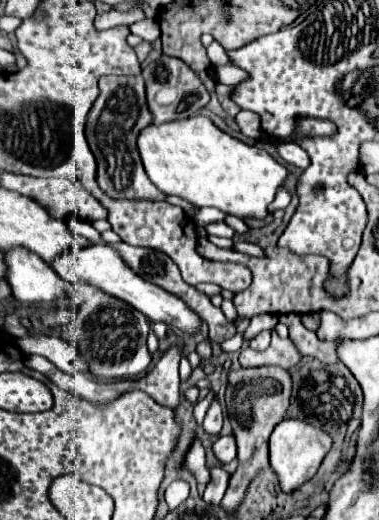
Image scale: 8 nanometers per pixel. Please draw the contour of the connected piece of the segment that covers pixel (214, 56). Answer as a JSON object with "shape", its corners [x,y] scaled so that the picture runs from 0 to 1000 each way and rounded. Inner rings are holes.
{"shape":[[[562,77],[562,85],[546,92],[546,108],[551,108],[551,115],[557,115],[557,123],[562,123],[562,127],[615,123],[615,119],[609,119],[609,112],[594,104],[594,92],[588,92],[573,77]]]}

